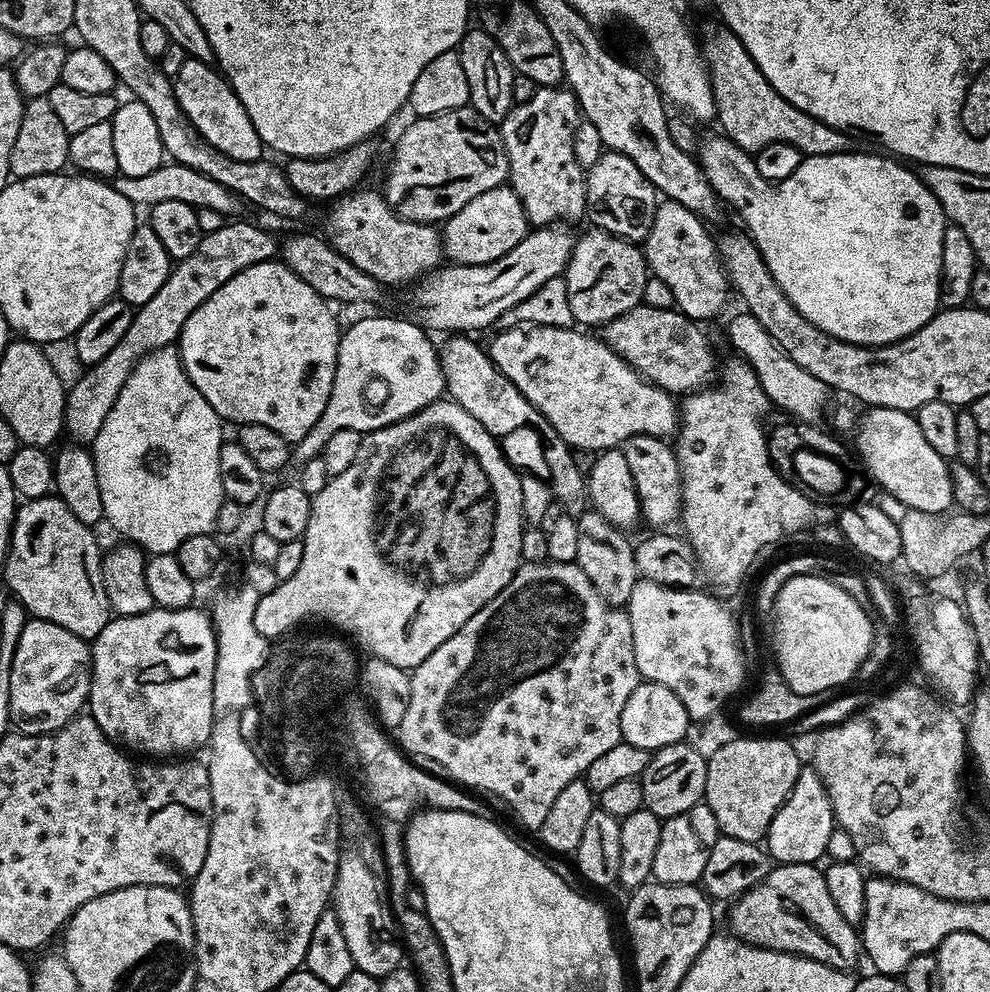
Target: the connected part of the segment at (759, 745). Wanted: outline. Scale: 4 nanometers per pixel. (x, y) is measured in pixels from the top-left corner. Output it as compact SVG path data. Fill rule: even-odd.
M764 736L761 740L737 738L715 750L707 761L703 803L714 810L721 833L751 844L763 841L774 814L778 814L790 790L794 790L794 782L798 782L802 761L795 746L776 736Z

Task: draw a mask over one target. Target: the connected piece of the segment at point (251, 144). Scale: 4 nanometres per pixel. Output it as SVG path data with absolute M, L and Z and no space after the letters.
M187 59L174 78L177 102L188 116L188 120L223 154L238 160L259 160L262 145L242 102L234 94L231 84L213 65Z

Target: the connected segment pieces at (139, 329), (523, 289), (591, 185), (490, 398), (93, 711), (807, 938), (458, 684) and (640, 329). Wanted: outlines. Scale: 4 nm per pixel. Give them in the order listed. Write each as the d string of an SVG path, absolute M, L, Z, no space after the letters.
M244 220L224 224L221 228L214 229L213 232L205 231L198 242L198 250L194 254L190 254L190 258L179 261L173 267L166 282L162 282L162 290L158 290L158 294L154 294L154 298L150 298L150 302L139 305L133 311L130 330L126 330L126 334L122 334L118 346L114 346L114 350L110 350L110 354L106 354L106 358L102 358L102 362L85 367L84 373L73 384L70 384L64 397L64 427L67 435L72 435L76 439L73 441L80 446L91 445L91 440L92 443L99 441L100 431L106 422L106 414L110 414L114 402L118 402L118 398L125 395L130 374L136 369L143 356L159 348L175 345L179 341L180 331L186 318L190 318L190 314L194 314L194 310L198 310L198 306L202 306L202 302L206 302L206 298L210 298L210 294L214 294L214 290L218 290L218 286L226 283L236 272L246 270L258 262L273 259L277 252L278 240L276 244L275 238L266 229L259 228L256 224L247 224Z
M557 222L547 226L536 226L529 231L528 235L514 246L502 258L498 258L489 264L458 264L449 263L447 266L439 266L425 276L421 276L415 281L412 292L412 304L416 307L415 323L425 329L436 332L454 332L453 334L474 334L479 328L492 328L496 320L506 310L518 306L526 298L530 298L546 282L557 279L567 269L568 260L572 256L572 245L574 235L567 223Z
M607 150L601 153L601 156L597 155L593 159L591 168L586 172L586 198L588 199L586 220L589 220L592 228L600 228L623 240L642 242L650 234L650 226L654 226L654 214L658 203L656 187L648 181L646 174L642 174L642 170L638 170L638 166L634 166L634 162L630 162L630 158L626 158L626 154Z
M466 336L457 337L454 342L447 346L446 351L441 351L441 364L443 366L443 374L445 380L445 391L447 395L455 401L456 404L462 406L464 412L478 419L483 428L492 436L501 438L511 433L511 431L524 426L524 422L534 422L534 427L540 430L545 442L546 461L552 465L552 474L550 477L550 487L552 489L553 499L560 504L561 511L570 517L579 519L581 514L586 512L589 507L589 498L587 492L587 479L583 472L578 470L575 453L573 449L560 438L560 434L556 432L552 423L537 410L524 394L504 374L502 374L493 365L487 351L470 341Z
M154 606L137 616L109 619L107 626L90 644L92 681L88 687L87 711L109 740L133 753L145 752L148 758L176 758L181 754L195 753L192 752L195 748L203 749L218 719L214 706L217 639L213 617L209 613L207 616L199 606Z
M776 864L761 884L737 896L731 908L731 935L754 948L805 956L843 972L862 960L861 933L834 906L823 871L816 864Z
M557 560L540 564L521 563L517 572L513 572L512 581L497 596L490 598L490 602L486 602L486 606L482 606L482 610L478 610L474 618L465 620L454 635L430 654L430 658L411 669L410 675L410 706L406 706L406 718L402 718L398 729L399 747L413 757L425 756L426 759L433 760L438 767L449 772L447 775L457 785L477 793L489 792L490 795L505 800L516 811L517 818L532 830L540 829L542 822L546 822L546 814L554 803L554 798L558 798L565 786L581 779L596 758L605 754L606 750L618 746L622 740L622 706L626 706L626 698L630 698L630 694L634 694L634 690L642 682L640 671L634 662L634 638L627 611L623 607L607 604L602 594L594 590L590 578L586 578L579 564L567 564Z
M641 302L626 314L603 325L602 339L653 386L658 386L673 396L684 396L709 387L718 376L718 360L716 364L710 342L701 328L703 327L697 321L692 321L679 309L650 307Z

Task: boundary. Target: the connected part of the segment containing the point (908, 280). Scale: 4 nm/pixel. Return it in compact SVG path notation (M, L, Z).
M723 134L715 135L710 137L705 144L703 141L699 145L698 163L700 169L706 174L710 186L721 201L727 207L729 204L734 211L740 212L741 218L744 219L745 225L743 224L743 227L758 246L770 274L774 274L778 286L784 289L786 298L790 298L790 302L799 310L802 318L814 322L814 326L818 326L826 334L830 334L839 340L845 340L851 344L878 346L880 344L893 344L910 334L914 334L914 330L926 326L926 322L930 322L930 318L936 316L938 309L941 307L942 238L946 227L946 217L938 198L934 198L932 191L921 182L915 171L911 172L908 169L911 167L907 163L901 162L888 154L875 156L874 153L863 152L863 150L843 152L842 154L806 156L801 159L798 170L794 170L794 174L790 174L790 178L779 182L770 182L766 178L762 178L762 174L758 174L755 159L749 153L740 149L727 136Z

